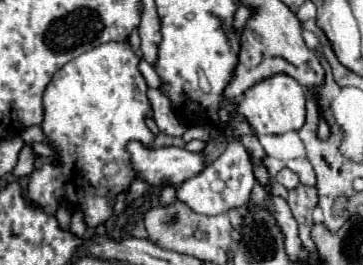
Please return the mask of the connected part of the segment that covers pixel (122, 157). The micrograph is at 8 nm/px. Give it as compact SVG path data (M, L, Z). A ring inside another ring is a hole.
M105 43L71 59L53 75L43 95L45 119L41 127L51 139L55 155L35 161L27 199L51 213L57 211L57 201L65 199L69 207L85 213L89 227L111 217L117 193L135 179L125 143L135 139L151 145L155 139L145 125L145 115L153 115L153 111L147 101L147 83L137 65L139 57L129 43ZM109 163L117 165L115 175L105 175Z

